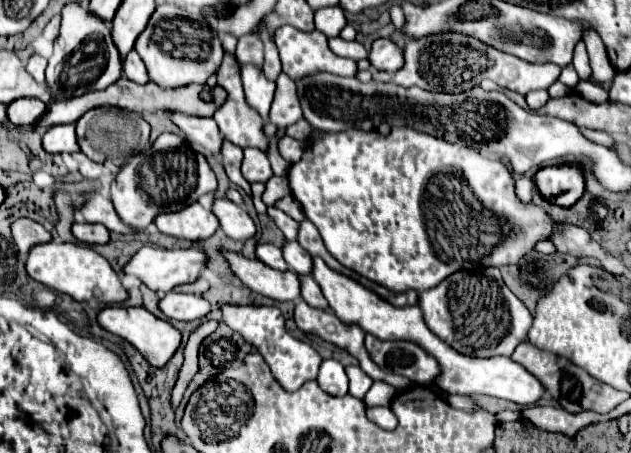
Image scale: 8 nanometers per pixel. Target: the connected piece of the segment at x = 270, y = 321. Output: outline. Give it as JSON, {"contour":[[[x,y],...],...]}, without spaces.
{"contour":[[[222,305],[222,319],[226,325],[230,325],[234,331],[238,331],[250,345],[254,345],[260,351],[260,355],[270,365],[272,375],[278,379],[278,383],[286,391],[296,391],[306,381],[314,381],[318,377],[322,357],[308,343],[288,335],[288,331],[284,329],[284,317],[280,313],[280,309],[276,309],[276,307],[252,307],[252,305],[244,305],[244,307]]]}

